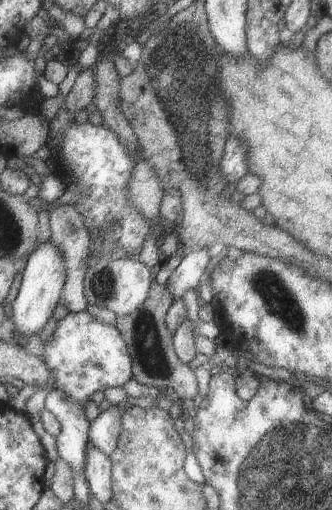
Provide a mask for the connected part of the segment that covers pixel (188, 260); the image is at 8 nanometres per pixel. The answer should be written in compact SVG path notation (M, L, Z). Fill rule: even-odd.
M209 247L183 251L180 264L166 282L174 300L180 300L187 290L198 289L205 278L210 260L212 256Z

